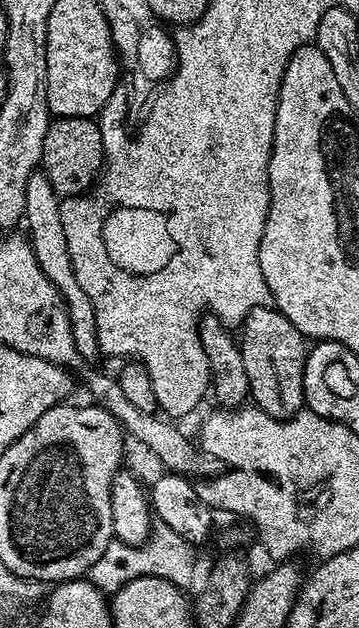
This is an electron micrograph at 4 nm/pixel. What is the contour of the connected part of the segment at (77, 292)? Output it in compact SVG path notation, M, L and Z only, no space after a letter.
M36 171L31 175L26 185L25 215L29 241L37 257L38 265L67 304L67 312L70 317L70 328L73 329L73 341L77 346L80 360L100 358L101 352L97 341L97 313L93 309L93 301L89 301L89 295L81 288L76 279L76 273L72 269L72 259L68 253L68 242L65 241L64 225L61 223L60 196L58 196L45 174Z

